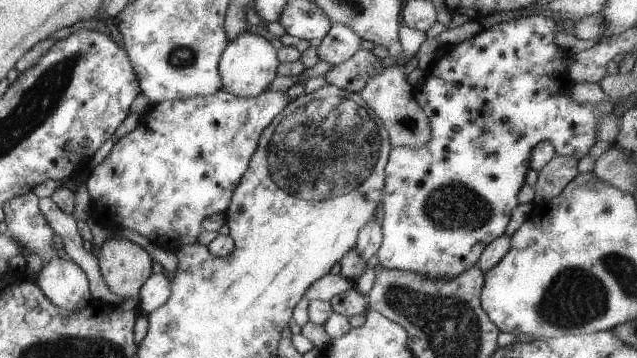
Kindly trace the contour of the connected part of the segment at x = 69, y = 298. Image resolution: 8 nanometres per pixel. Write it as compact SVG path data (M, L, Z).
M48 260L38 272L35 283L54 306L68 312L93 302L86 274L75 261Z

